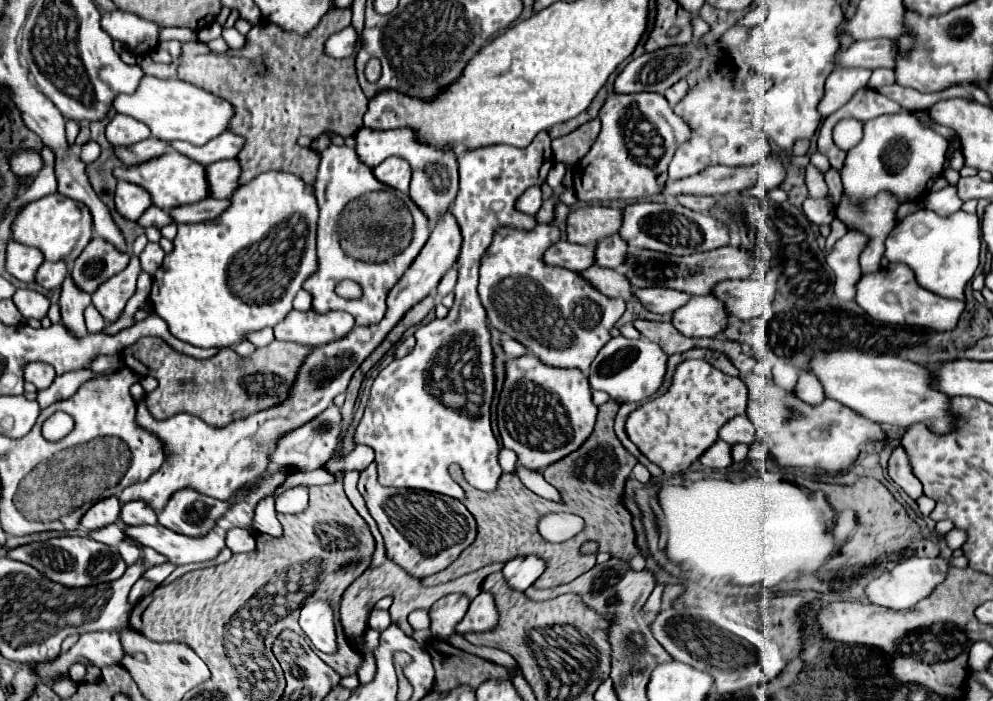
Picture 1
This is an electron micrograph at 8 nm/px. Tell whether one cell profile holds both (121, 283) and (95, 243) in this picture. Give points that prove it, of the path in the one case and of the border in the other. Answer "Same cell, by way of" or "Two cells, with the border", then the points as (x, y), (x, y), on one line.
Two cells, with the border (91, 295), (92, 292), (96, 291), (96, 288), (100, 287), (100, 284), (122, 272), (128, 266), (132, 255)

